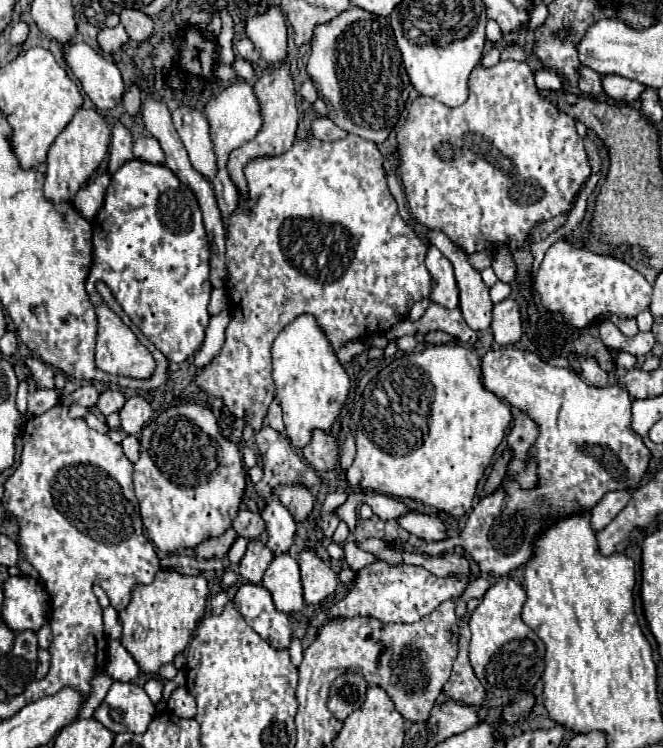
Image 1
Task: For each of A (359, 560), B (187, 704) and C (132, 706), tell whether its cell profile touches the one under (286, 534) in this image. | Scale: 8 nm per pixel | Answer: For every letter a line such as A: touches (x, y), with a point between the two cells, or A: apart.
A: apart
B: apart
C: apart

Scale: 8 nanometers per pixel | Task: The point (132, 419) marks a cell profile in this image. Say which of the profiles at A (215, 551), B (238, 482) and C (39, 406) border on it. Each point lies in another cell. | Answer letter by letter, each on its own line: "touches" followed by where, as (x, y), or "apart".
A: apart
B: touches (143, 426)
C: apart

